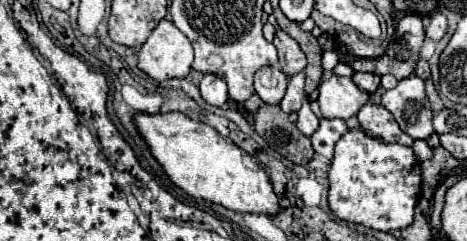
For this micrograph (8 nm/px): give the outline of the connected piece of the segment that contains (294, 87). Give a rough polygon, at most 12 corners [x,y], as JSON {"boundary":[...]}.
{"boundary":[[305,72],[289,78],[281,110],[297,112],[305,98]]}

